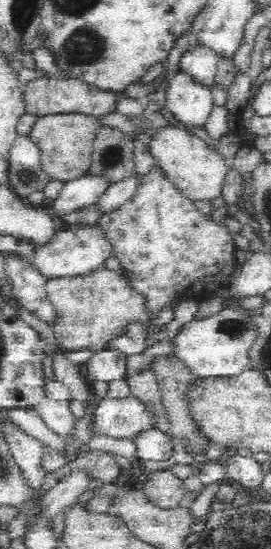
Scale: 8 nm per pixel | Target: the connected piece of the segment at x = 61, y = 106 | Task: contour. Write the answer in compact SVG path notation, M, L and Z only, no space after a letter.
M42 75L40 78L34 79L26 84L23 102L26 113L36 114L39 118L58 114L80 114L91 117L101 124L106 116L117 112L119 103L122 100L142 100L148 94L148 87L149 85L135 83L132 86L128 86L124 92L113 94L98 90L92 85L80 82L78 79Z

